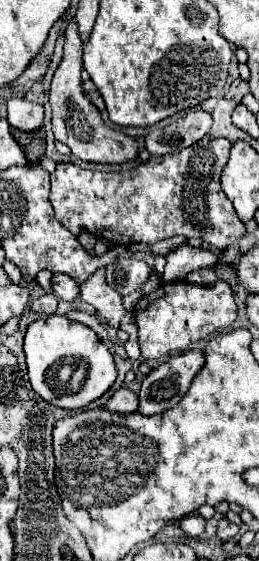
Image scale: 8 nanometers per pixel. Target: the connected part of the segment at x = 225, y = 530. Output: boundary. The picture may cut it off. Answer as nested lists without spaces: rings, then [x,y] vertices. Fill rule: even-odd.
[[[222,518],[222,520],[218,522],[218,532],[216,532],[216,536],[218,536],[222,542],[226,542],[226,540],[234,538],[238,532],[240,532],[240,528],[238,528],[236,524],[228,522],[226,518]]]

